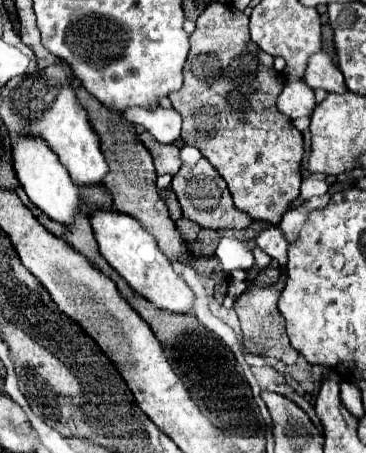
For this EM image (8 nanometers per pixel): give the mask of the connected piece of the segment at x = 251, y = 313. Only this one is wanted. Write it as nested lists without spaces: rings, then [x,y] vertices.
[[[282,278],[278,280],[276,286],[272,288],[258,288],[256,284],[250,284],[246,292],[234,302],[234,310],[240,318],[242,326],[242,344],[248,354],[260,354],[260,356],[270,356],[276,360],[282,360],[284,364],[294,364],[298,358],[298,352],[290,346],[286,330],[284,330],[284,320],[282,314],[278,312],[278,298],[282,290]]]

